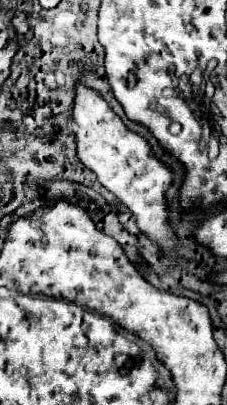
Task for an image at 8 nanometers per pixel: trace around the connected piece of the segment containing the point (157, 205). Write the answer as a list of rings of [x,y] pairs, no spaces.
[[[77,83],[77,97],[73,105],[73,119],[75,119],[75,137],[77,137],[77,157],[89,167],[99,183],[109,189],[117,199],[121,199],[135,215],[139,229],[163,251],[171,257],[177,257],[177,237],[173,235],[167,223],[167,207],[165,207],[165,191],[171,187],[173,171],[165,167],[151,155],[151,147],[143,137],[131,133],[119,115],[101,99],[101,95],[81,83]]]

